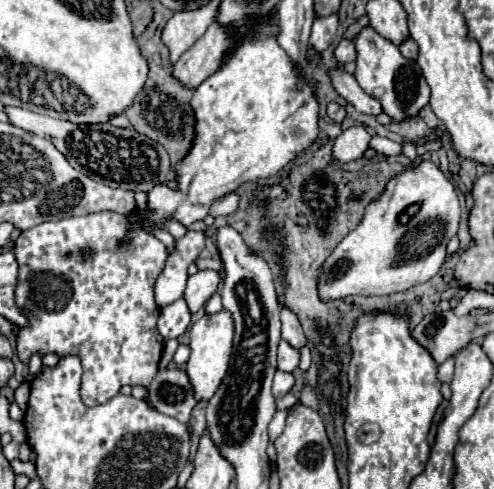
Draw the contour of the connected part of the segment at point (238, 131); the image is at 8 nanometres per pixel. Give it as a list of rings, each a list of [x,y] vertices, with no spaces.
[[[274,36],[242,44],[220,70],[216,70],[194,90],[190,106],[196,116],[196,128],[188,154],[178,160],[174,170],[178,186],[154,186],[148,192],[148,206],[136,206],[134,212],[130,212],[128,230],[142,230],[144,222],[164,228],[168,220],[176,220],[188,228],[192,222],[204,220],[210,214],[214,200],[224,198],[248,180],[274,176],[318,136],[318,102],[314,98],[314,88],[298,76],[296,66],[278,46]]]

